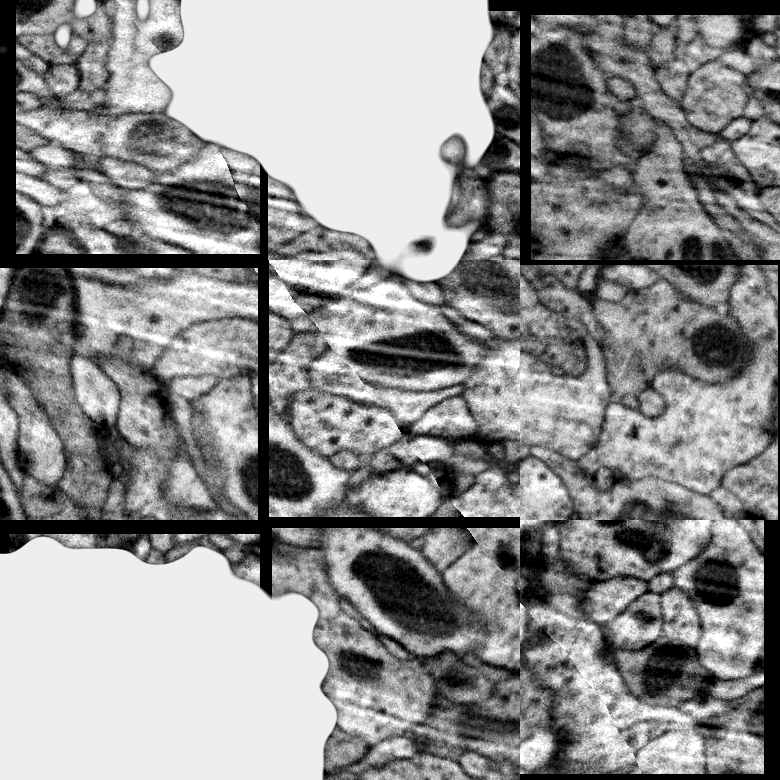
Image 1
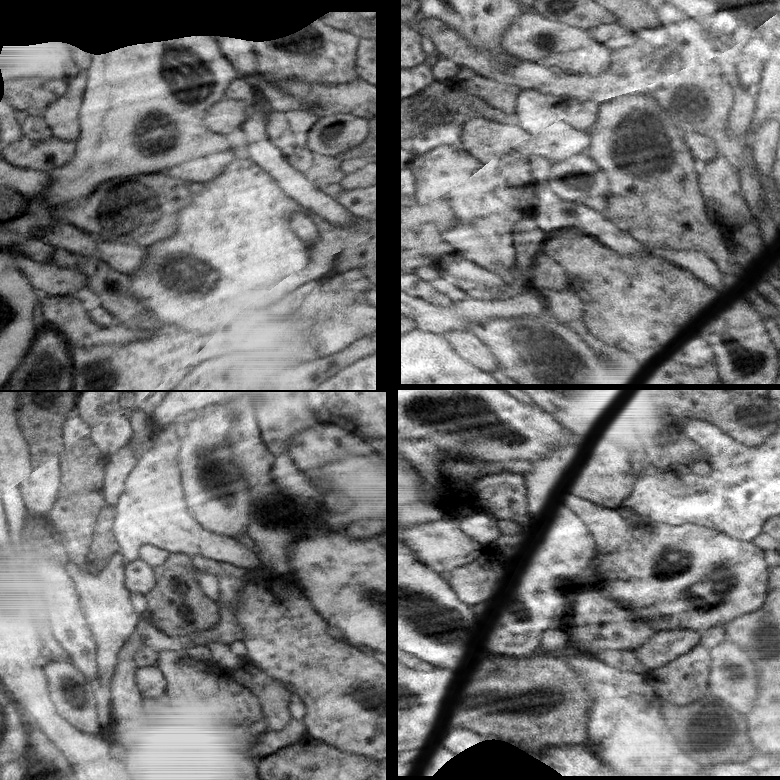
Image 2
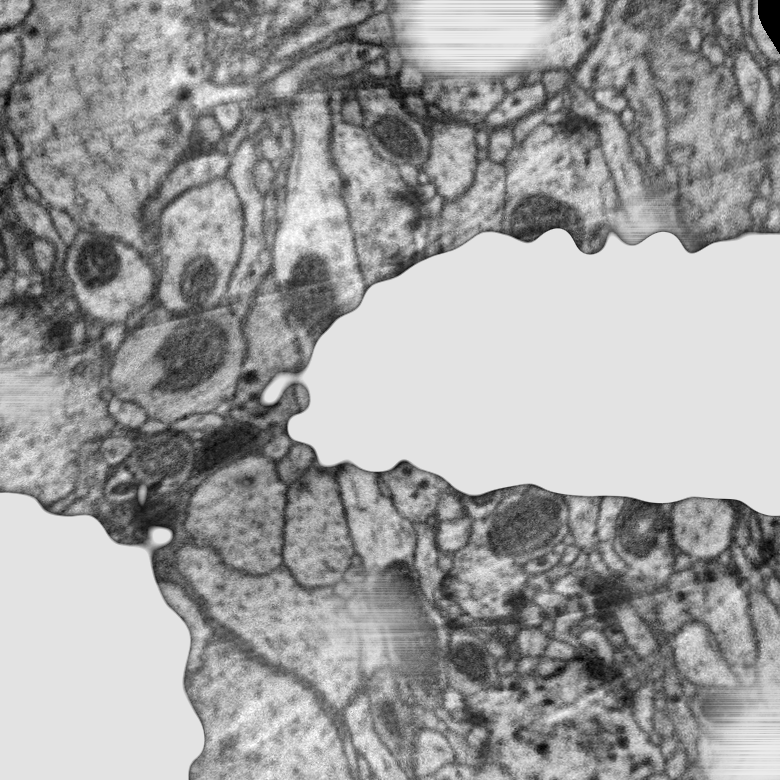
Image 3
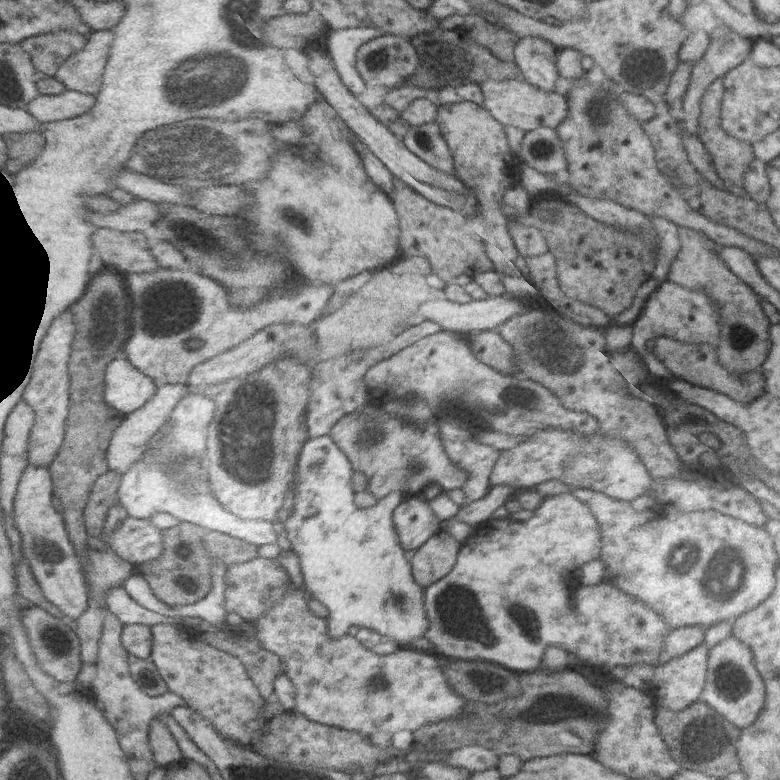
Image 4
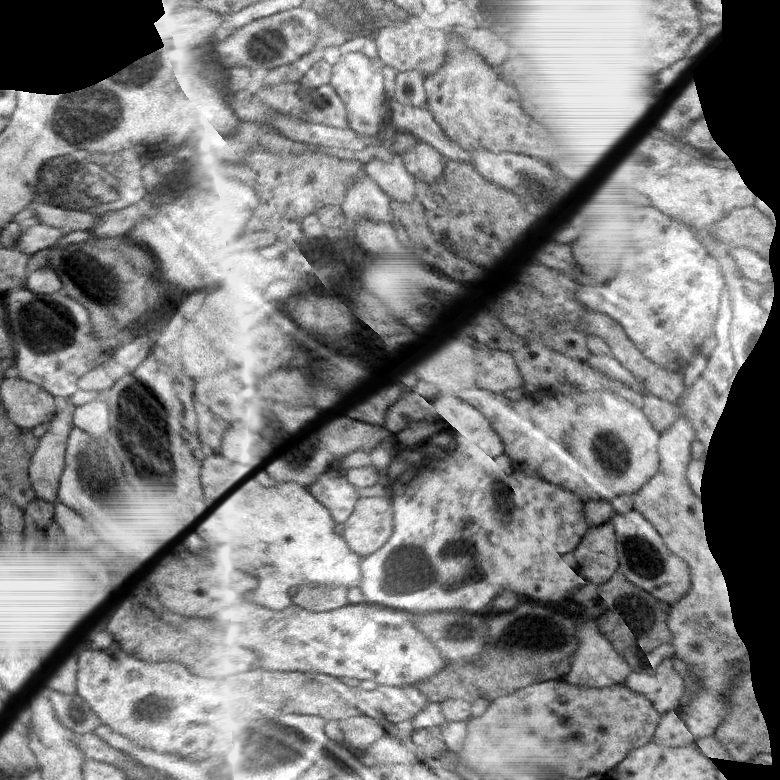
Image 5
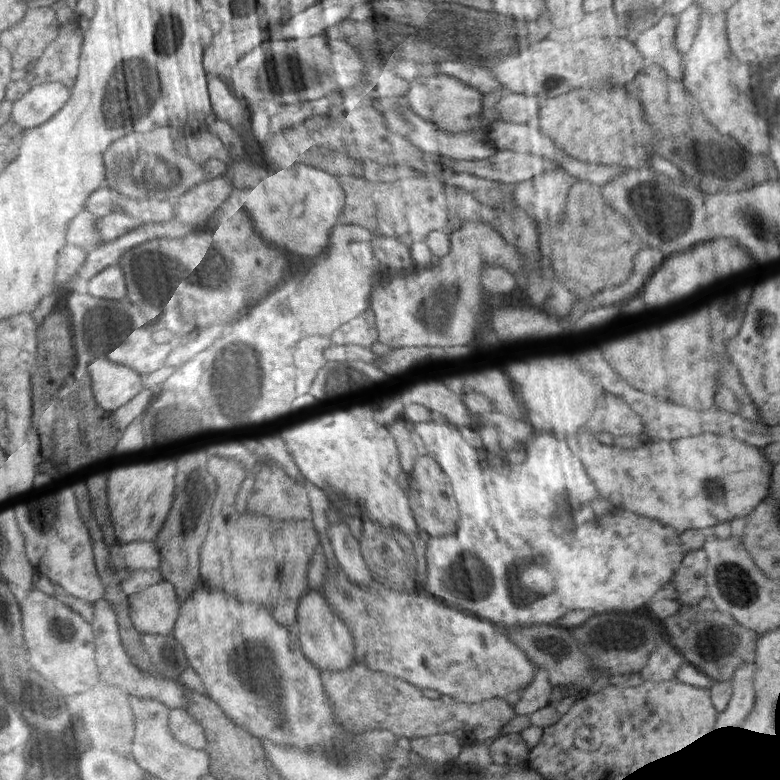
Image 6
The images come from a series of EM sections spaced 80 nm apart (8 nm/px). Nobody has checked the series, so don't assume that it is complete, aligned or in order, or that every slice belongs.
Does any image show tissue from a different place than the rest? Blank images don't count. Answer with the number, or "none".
3

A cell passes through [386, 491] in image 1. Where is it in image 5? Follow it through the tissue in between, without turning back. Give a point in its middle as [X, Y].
[334, 489]

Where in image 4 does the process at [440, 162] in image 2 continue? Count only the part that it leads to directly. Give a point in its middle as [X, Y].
[478, 145]

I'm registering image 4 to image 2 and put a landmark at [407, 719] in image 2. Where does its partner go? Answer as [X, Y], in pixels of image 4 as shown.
[367, 706]

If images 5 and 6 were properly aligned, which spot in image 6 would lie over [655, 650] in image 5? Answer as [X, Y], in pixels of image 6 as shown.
[734, 677]

